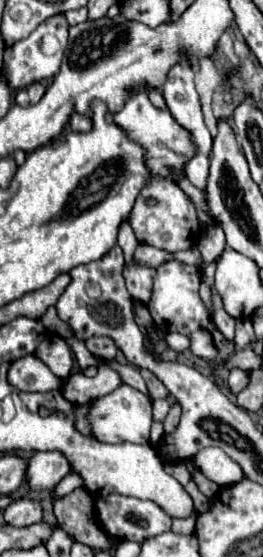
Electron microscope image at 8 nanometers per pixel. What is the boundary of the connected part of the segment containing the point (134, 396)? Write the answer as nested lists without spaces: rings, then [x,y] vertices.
[[[123,384],[115,392],[93,400],[91,410],[89,410],[89,422],[93,428],[93,436],[99,442],[107,442],[107,444],[121,444],[121,442],[149,444],[149,430],[151,430],[151,422],[153,422],[151,400],[143,392]]]

